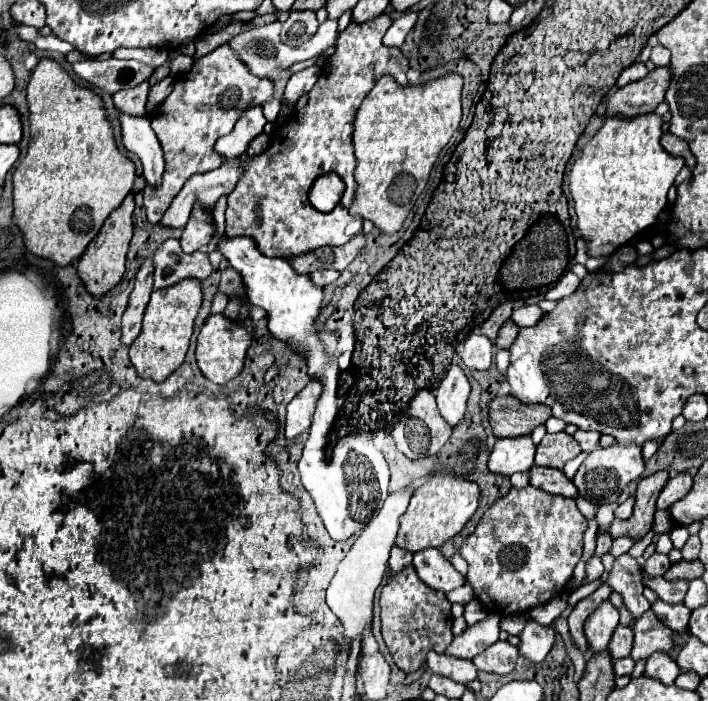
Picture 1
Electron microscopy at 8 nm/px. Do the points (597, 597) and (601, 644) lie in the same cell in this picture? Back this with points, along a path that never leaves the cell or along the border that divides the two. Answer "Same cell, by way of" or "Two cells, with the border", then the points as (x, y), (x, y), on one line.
Two cells, with the border (589, 654), (590, 644), (586, 641), (584, 631), (585, 620), (587, 620), (587, 618), (601, 605), (601, 602), (604, 602), (605, 600), (609, 599)

